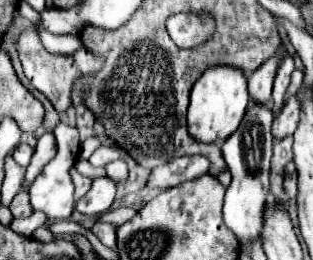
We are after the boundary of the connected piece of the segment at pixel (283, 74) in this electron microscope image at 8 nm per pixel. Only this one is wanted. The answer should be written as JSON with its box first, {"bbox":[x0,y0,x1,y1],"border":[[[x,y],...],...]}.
{"bbox":[273,55,295,115],"border":[[[285,55],[281,59],[281,65],[277,69],[277,75],[275,75],[275,85],[273,85],[273,111],[275,115],[281,111],[283,107],[283,97],[285,97],[285,91],[289,87],[289,81],[291,81],[291,73],[295,69],[295,63],[293,63],[293,57],[291,55]]]}

